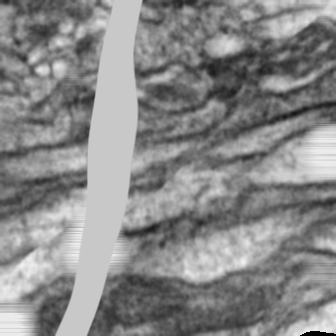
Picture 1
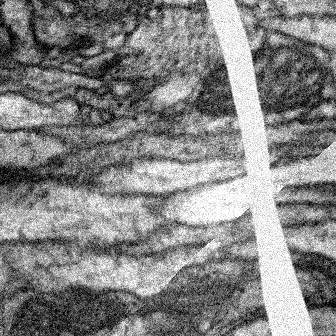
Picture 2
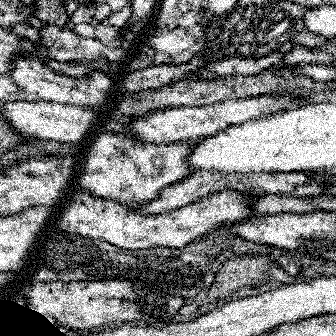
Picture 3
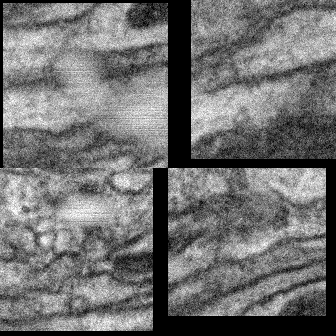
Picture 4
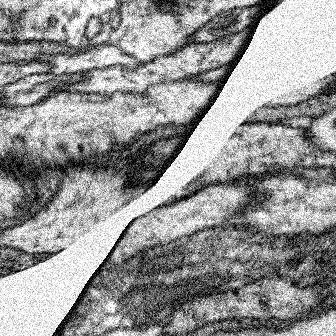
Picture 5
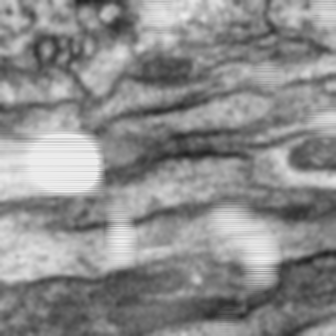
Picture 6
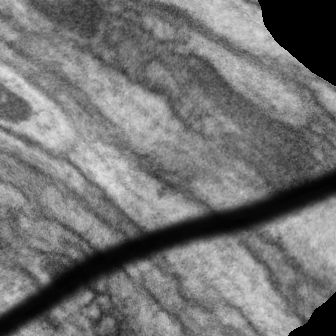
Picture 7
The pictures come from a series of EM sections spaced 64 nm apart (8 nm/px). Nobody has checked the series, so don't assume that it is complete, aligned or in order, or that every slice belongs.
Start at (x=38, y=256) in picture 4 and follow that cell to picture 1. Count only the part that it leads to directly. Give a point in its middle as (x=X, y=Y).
(x=36, y=89)

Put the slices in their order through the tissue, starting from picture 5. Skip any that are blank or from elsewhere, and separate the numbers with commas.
5, 6, 7, 4, 1, 3, 2

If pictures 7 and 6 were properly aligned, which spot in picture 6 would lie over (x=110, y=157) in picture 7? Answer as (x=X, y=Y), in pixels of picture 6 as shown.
(x=213, y=192)

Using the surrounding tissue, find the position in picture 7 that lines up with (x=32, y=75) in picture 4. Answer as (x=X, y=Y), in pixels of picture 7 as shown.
(x=138, y=162)

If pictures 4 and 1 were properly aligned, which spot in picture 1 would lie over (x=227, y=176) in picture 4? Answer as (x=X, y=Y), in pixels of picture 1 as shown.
(x=247, y=36)

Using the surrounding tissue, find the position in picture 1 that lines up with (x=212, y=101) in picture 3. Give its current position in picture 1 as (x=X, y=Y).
(x=249, y=124)

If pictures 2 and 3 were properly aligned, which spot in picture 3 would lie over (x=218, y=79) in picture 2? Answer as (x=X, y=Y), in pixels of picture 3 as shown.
(x=217, y=29)

